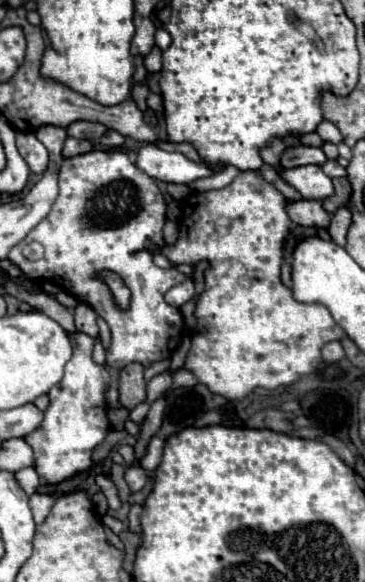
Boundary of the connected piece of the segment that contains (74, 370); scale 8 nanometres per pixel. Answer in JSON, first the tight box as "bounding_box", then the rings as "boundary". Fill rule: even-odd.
{"bounding_box":[24,331,110,485],"boundary":[[[82,331],[68,333],[72,343],[72,359],[66,363],[64,379],[48,393],[50,405],[44,413],[44,421],[36,431],[24,437],[34,451],[34,469],[50,485],[62,483],[82,471],[92,469],[92,451],[108,435],[106,391],[110,389],[110,373],[104,365],[92,361],[94,339]]]}

